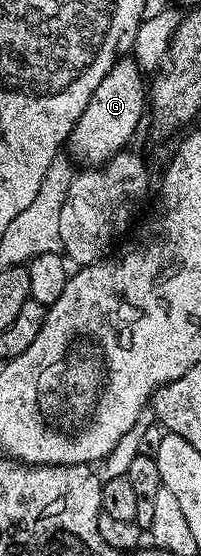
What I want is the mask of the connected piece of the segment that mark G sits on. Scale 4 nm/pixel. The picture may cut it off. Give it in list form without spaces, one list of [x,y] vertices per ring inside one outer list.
[[[124,56],[115,61],[109,72],[105,72],[105,80],[101,80],[101,84],[93,88],[93,96],[89,96],[89,104],[85,104],[81,120],[77,120],[73,132],[67,138],[66,149],[76,163],[83,162],[79,164],[86,164],[88,167],[108,162],[114,154],[120,154],[132,145],[131,137],[142,118],[144,121],[145,74],[134,57]]]

